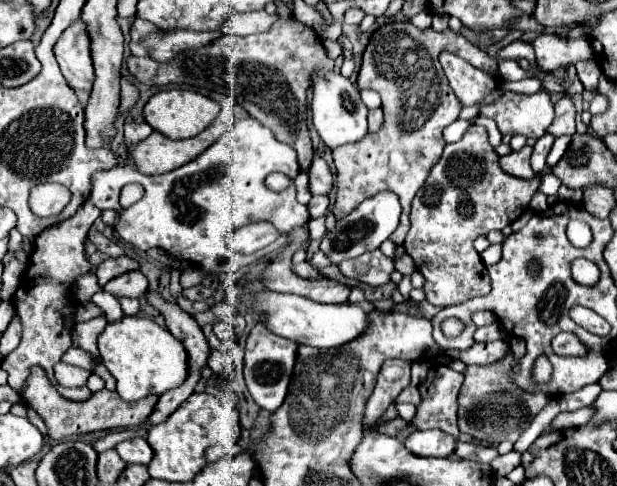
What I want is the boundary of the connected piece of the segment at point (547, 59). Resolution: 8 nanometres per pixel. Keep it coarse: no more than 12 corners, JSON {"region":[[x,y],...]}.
{"region":[[542,33],[534,39],[536,67],[562,65],[594,59],[588,39]]}

